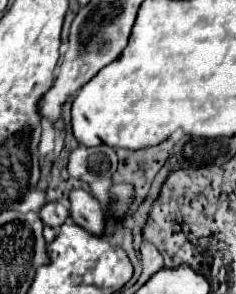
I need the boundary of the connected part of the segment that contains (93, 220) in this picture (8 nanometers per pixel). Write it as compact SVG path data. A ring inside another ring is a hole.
M73 189L69 193L69 213L71 213L71 219L81 225L83 229L87 229L89 233L93 235L101 235L103 233L103 211L101 211L101 205L99 201L87 193L85 189Z

